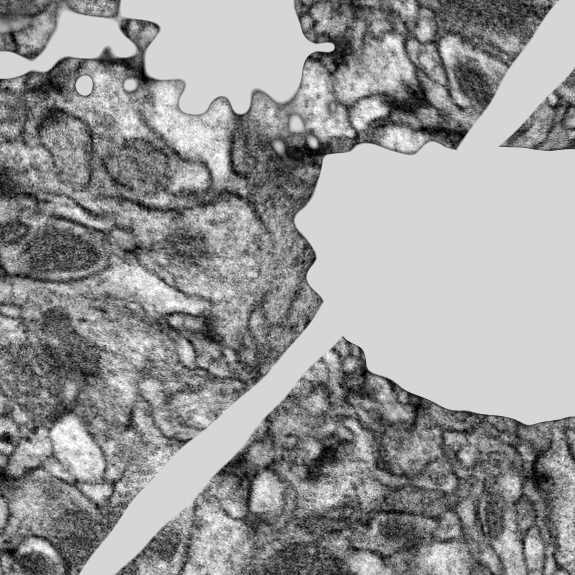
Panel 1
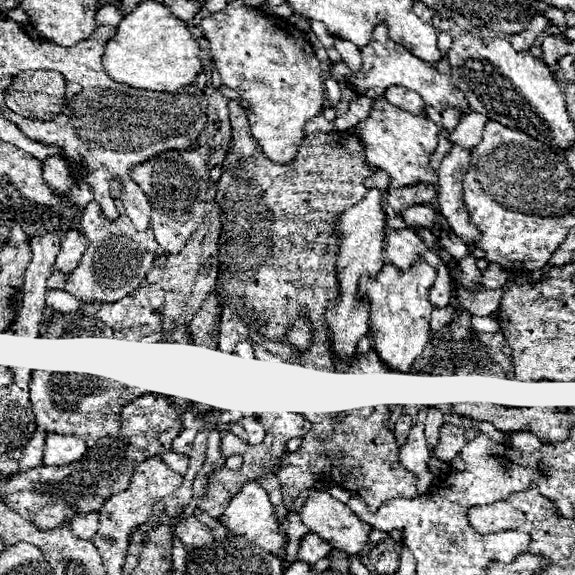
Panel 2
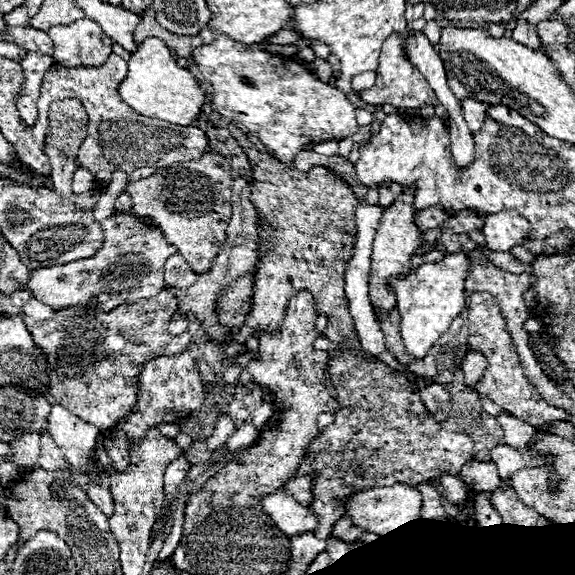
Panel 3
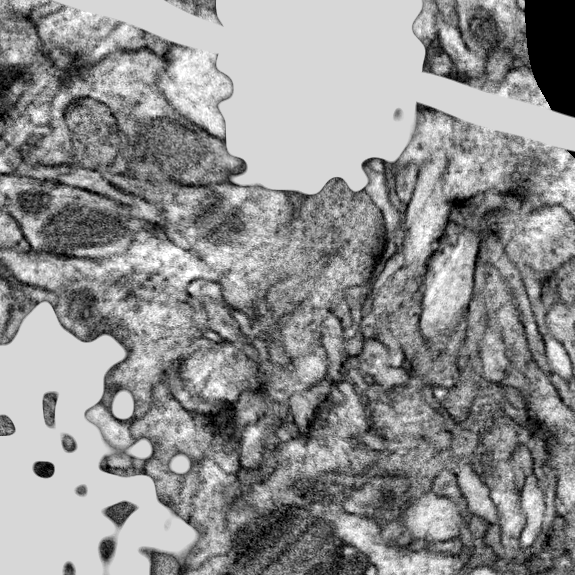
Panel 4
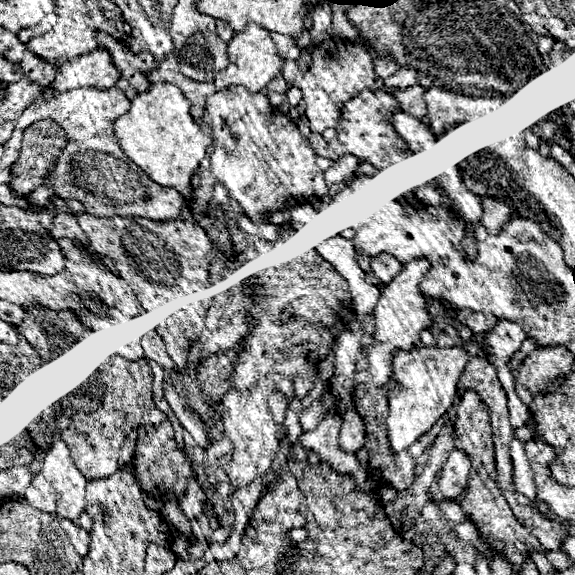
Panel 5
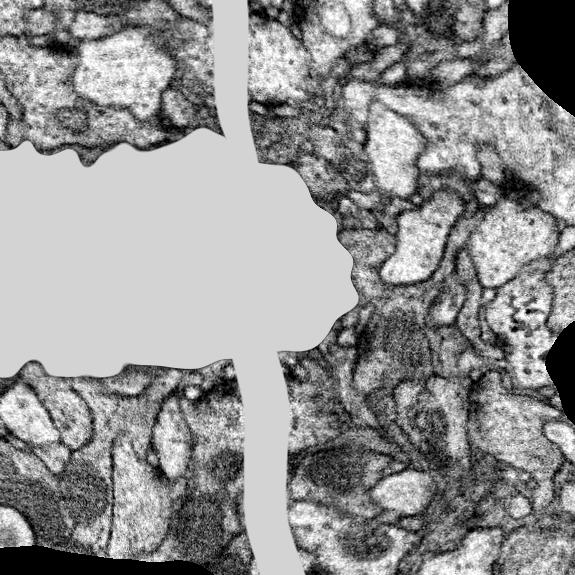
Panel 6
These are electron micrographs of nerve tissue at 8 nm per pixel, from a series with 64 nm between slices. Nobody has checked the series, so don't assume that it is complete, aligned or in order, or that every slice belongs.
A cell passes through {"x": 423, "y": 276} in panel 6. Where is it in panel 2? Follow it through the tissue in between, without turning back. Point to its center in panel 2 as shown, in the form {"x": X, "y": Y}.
{"x": 400, "y": 309}

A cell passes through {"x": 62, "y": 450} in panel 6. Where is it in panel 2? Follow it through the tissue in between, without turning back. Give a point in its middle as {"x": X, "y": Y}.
{"x": 85, "y": 525}

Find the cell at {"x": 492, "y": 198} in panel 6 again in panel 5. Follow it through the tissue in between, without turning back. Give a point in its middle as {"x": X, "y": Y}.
{"x": 478, "y": 323}

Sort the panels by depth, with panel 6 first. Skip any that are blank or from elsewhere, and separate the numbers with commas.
6, 1, 4, 5, 3, 2

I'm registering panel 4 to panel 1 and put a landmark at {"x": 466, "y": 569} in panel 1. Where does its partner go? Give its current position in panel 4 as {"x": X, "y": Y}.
{"x": 465, "y": 523}

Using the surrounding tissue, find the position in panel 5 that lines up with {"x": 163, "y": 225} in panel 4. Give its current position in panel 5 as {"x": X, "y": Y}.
{"x": 94, "y": 246}

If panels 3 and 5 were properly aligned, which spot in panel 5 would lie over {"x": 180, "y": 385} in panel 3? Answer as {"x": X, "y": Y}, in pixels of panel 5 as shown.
{"x": 165, "y": 467}

